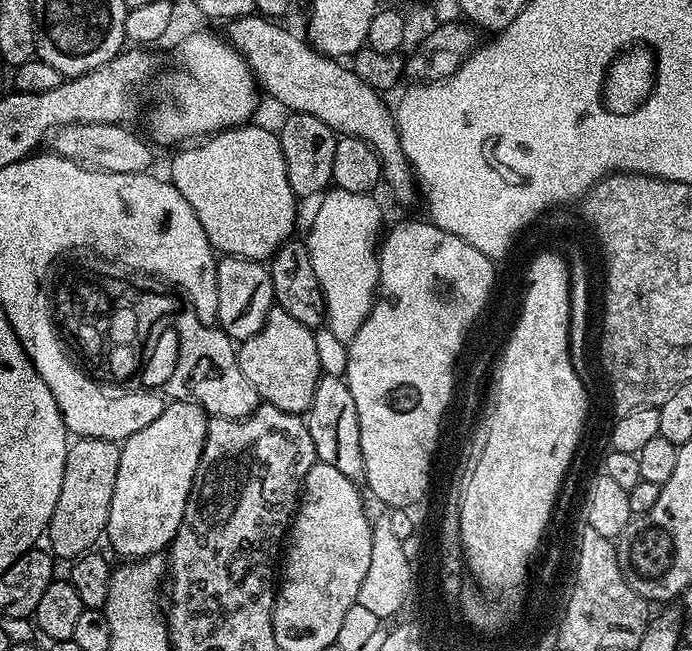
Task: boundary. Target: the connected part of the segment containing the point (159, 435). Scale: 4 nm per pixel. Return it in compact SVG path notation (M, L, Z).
M192 400L174 402L167 410L162 410L146 430L130 434L120 444L118 478L114 478L114 498L110 498L110 518L106 529L106 540L125 561L143 560L146 556L163 553L178 534L182 514L186 510L188 495L202 458L202 446L206 442L209 415Z

